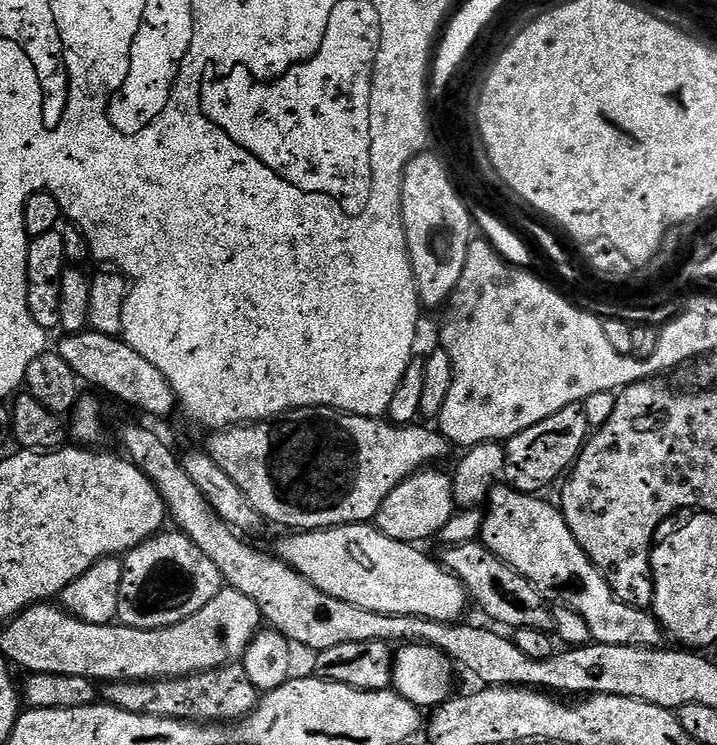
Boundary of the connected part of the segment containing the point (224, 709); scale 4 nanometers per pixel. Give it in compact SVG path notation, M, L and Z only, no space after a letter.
M243 663L226 664L209 672L179 676L177 680L108 682L102 688L102 700L130 714L142 714L167 720L187 720L190 724L231 725L249 716L256 708L256 687L246 678Z

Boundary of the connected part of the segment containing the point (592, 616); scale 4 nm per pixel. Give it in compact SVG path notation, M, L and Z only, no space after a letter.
M497 486L488 496L486 511L483 513L482 542L502 562L506 562L522 578L530 581L536 587L549 605L569 608L574 610L586 620L586 626L590 626L590 634L597 644L609 644L610 646L630 646L631 648L654 648L661 643L662 629L651 611L643 608L631 608L626 602L619 600L610 590L606 578L586 558L582 546L570 534L570 526L566 526L564 513L555 503L547 504L540 500L539 495L527 492L518 492L515 488Z

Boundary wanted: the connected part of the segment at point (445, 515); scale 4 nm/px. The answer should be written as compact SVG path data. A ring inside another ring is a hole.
M421 470L406 478L382 502L374 521L376 528L386 538L394 538L403 544L419 545L420 540L439 537L440 531L454 515L452 502L452 478L447 471Z

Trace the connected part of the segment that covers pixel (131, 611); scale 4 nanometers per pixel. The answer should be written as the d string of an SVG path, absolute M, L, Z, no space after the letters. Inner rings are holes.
M179 530L161 531L123 557L122 590L118 594L119 623L131 628L154 630L174 626L190 614L198 614L206 602L225 587L218 566Z

